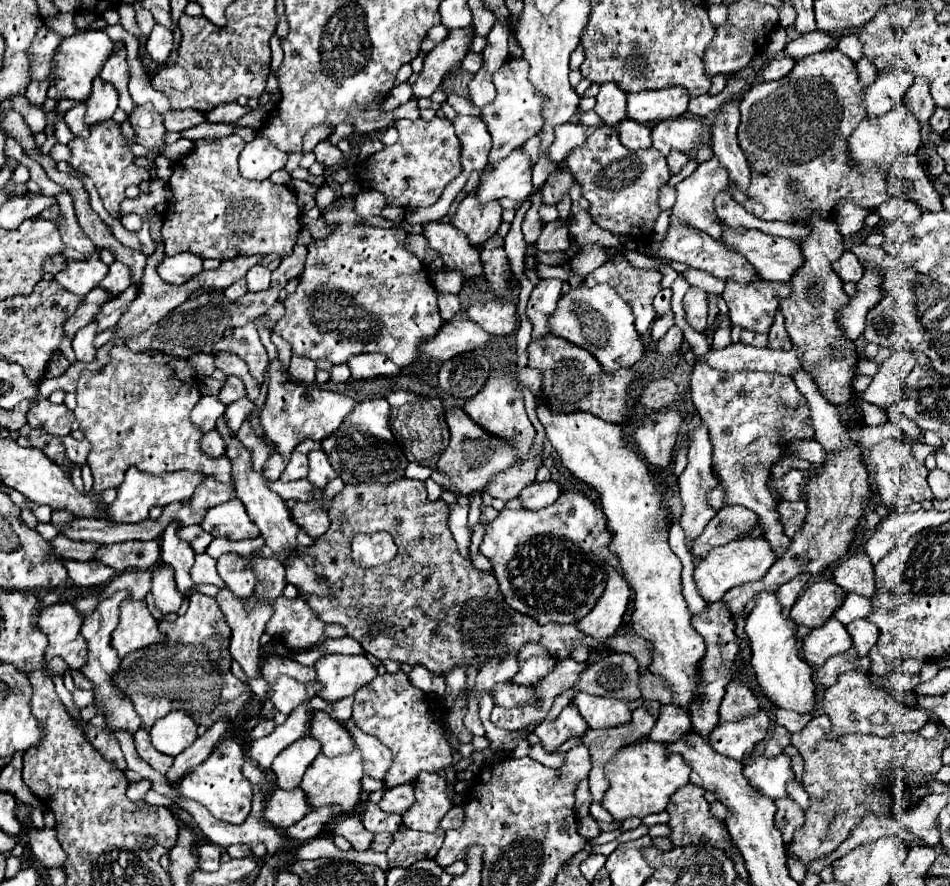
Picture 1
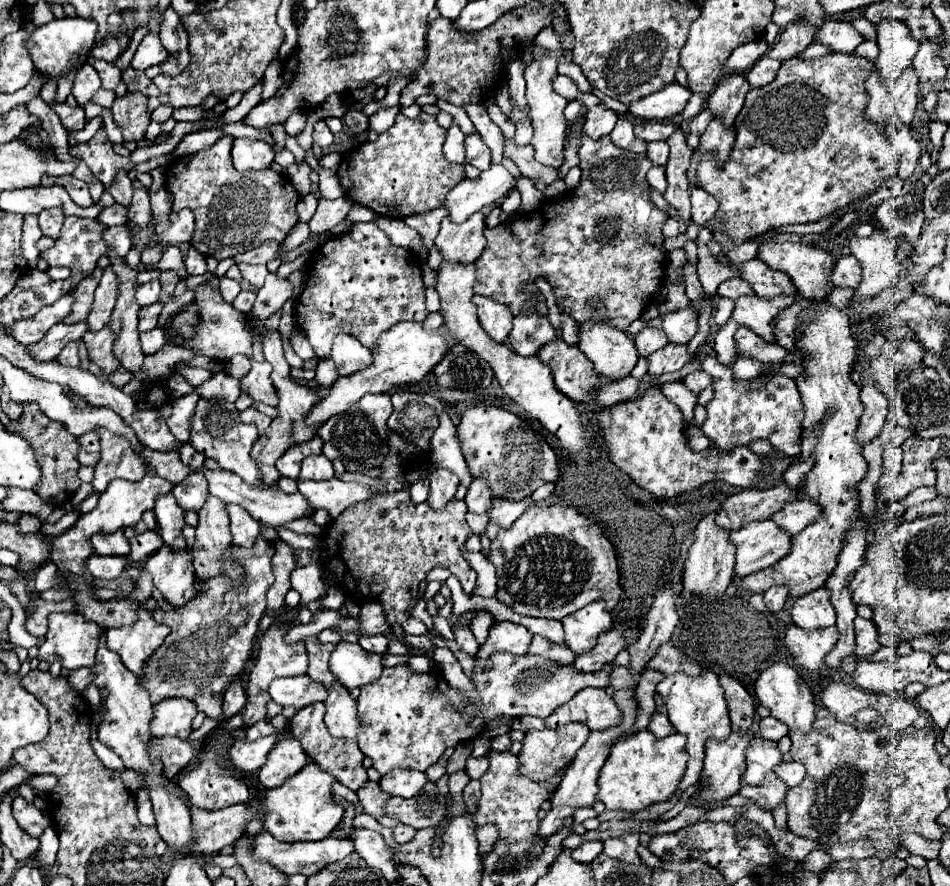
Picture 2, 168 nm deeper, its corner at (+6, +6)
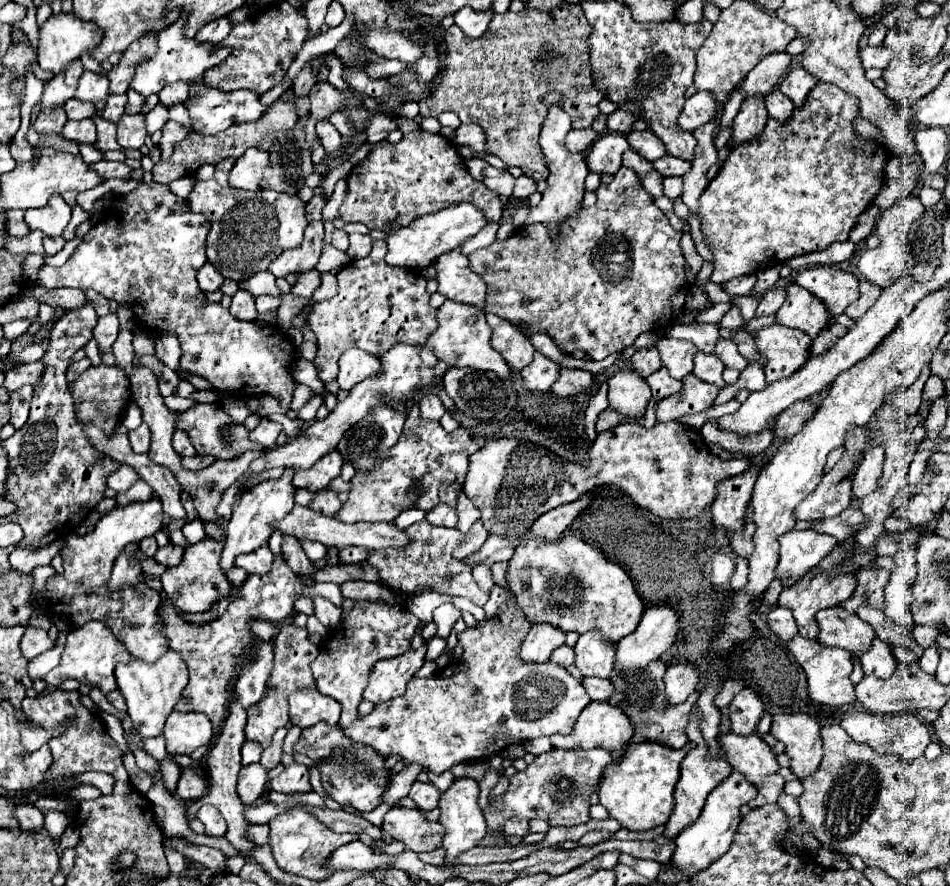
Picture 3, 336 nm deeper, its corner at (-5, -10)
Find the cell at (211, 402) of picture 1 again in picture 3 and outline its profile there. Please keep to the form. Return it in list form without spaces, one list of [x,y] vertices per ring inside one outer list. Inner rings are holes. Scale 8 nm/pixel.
[[[179,428],[175,430],[173,434],[173,448],[177,454],[183,454],[183,456],[195,456],[195,448],[189,440],[189,436],[185,436],[185,432],[181,432]]]

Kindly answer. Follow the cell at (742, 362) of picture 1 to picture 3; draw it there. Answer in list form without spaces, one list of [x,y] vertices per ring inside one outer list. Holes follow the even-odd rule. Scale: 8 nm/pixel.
[[[661,368],[655,374],[647,376],[647,384],[651,386],[655,400],[663,400],[681,388],[681,380],[673,380],[673,376],[669,376],[667,368]]]

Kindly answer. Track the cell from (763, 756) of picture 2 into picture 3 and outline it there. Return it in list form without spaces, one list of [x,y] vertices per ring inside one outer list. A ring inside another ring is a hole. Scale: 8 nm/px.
[[[731,732],[721,738],[721,744],[729,754],[733,770],[743,772],[745,778],[755,786],[761,784],[765,776],[779,770],[775,754],[759,736],[737,736]]]

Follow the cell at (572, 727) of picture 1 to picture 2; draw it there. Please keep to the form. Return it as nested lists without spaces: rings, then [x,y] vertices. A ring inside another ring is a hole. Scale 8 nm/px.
[[[568,724],[560,730],[546,728],[542,732],[536,732],[536,730],[526,732],[526,738],[522,740],[522,750],[518,754],[518,774],[526,776],[534,782],[550,780],[552,776],[556,776],[556,772],[560,772],[574,760],[578,748],[586,742],[588,734],[590,734],[590,730],[584,724]]]

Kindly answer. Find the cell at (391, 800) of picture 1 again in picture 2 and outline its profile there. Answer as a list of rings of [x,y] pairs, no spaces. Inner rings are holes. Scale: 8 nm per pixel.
[[[394,768],[394,772],[388,772],[382,776],[382,790],[392,794],[392,796],[402,796],[402,798],[412,798],[416,796],[422,786],[428,782],[424,772],[410,772],[404,768]]]

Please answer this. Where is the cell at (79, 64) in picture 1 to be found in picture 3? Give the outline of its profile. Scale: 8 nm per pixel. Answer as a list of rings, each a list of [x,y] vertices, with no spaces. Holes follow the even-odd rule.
[[[63,12],[59,16],[51,16],[45,22],[45,26],[41,26],[41,34],[39,34],[39,52],[37,52],[39,66],[57,76],[73,60],[79,60],[83,52],[89,52],[91,48],[101,44],[101,40],[103,40],[103,32],[95,22],[85,22],[75,14],[63,14]]]

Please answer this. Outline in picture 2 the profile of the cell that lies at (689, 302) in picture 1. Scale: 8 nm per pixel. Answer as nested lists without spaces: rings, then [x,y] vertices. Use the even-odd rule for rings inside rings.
[[[682,308],[672,314],[664,314],[658,330],[666,334],[670,344],[688,344],[698,332],[696,314],[690,308]]]

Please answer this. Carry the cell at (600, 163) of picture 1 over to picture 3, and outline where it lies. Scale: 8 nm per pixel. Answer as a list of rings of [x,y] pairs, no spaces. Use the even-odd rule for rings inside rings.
[[[623,166],[613,176],[601,174],[601,186],[597,188],[597,202],[591,208],[583,208],[575,216],[571,216],[563,224],[559,224],[559,234],[557,236],[553,236],[551,230],[545,224],[531,224],[531,226],[515,230],[513,236],[503,240],[503,242],[495,240],[491,246],[475,250],[473,254],[469,254],[469,260],[471,260],[473,270],[477,274],[481,274],[487,282],[485,312],[497,314],[497,316],[509,320],[511,324],[523,324],[529,332],[549,334],[553,338],[553,342],[567,354],[573,354],[575,350],[583,350],[585,354],[589,354],[591,360],[605,360],[609,354],[631,346],[641,332],[665,330],[665,328],[673,326],[683,316],[681,310],[683,310],[683,302],[685,302],[685,294],[689,290],[689,284],[685,282],[685,258],[683,258],[683,250],[681,250],[679,240],[681,240],[681,232],[673,230],[673,226],[669,224],[669,218],[655,206],[653,198],[643,188],[639,176],[633,170]]]

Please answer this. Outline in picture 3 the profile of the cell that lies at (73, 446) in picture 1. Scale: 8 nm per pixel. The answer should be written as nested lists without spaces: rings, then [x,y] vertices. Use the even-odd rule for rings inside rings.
[[[119,464],[119,468],[107,476],[107,486],[117,492],[125,492],[135,480],[137,480],[137,472],[125,464]]]

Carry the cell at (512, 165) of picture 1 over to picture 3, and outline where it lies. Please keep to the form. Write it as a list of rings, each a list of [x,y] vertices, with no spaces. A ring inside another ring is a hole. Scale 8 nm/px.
[[[451,204],[435,214],[427,214],[407,228],[397,228],[395,232],[387,234],[387,264],[397,264],[405,268],[425,268],[437,260],[443,252],[451,252],[459,248],[467,238],[475,236],[487,224],[483,212],[473,204]]]

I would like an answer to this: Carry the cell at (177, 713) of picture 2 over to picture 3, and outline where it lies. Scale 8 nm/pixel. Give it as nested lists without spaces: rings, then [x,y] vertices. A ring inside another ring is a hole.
[[[171,712],[163,736],[167,740],[169,754],[191,754],[199,746],[209,744],[213,740],[213,726],[205,714]]]

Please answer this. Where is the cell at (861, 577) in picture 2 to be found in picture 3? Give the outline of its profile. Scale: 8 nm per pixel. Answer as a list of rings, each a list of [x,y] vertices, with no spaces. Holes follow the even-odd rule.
[[[871,604],[857,608],[855,614],[857,614],[863,622],[871,624],[873,630],[875,630],[875,634],[877,634],[877,638],[881,638],[883,642],[887,642],[887,644],[891,644],[891,646],[895,646],[895,644],[907,646],[907,648],[911,648],[917,656],[923,654],[923,648],[917,646],[917,642],[913,642],[913,636],[911,636],[909,630],[905,630],[903,626],[899,626],[895,620],[891,620],[889,616],[885,616],[881,610],[873,608]]]

